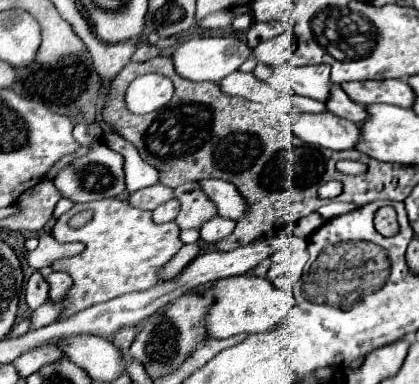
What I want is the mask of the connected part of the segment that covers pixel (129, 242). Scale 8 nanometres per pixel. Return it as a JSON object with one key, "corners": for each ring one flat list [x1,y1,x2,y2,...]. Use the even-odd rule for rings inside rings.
{"corners":[[120,198,74,204,74,208,62,214,52,228,52,236,62,244,66,242,86,244,86,248,80,254,60,258,52,264,54,272,66,272,74,280,68,294,62,300,58,300,64,306,60,318,68,318,78,310,86,310,92,304,100,304,128,292,140,292,162,284,164,278,160,276,160,270,182,248,178,234,180,234,178,226,158,226,152,220,150,212,132,208,128,206,126,200],[82,210,92,210,94,212,92,220,82,228,72,228,68,220]]}

